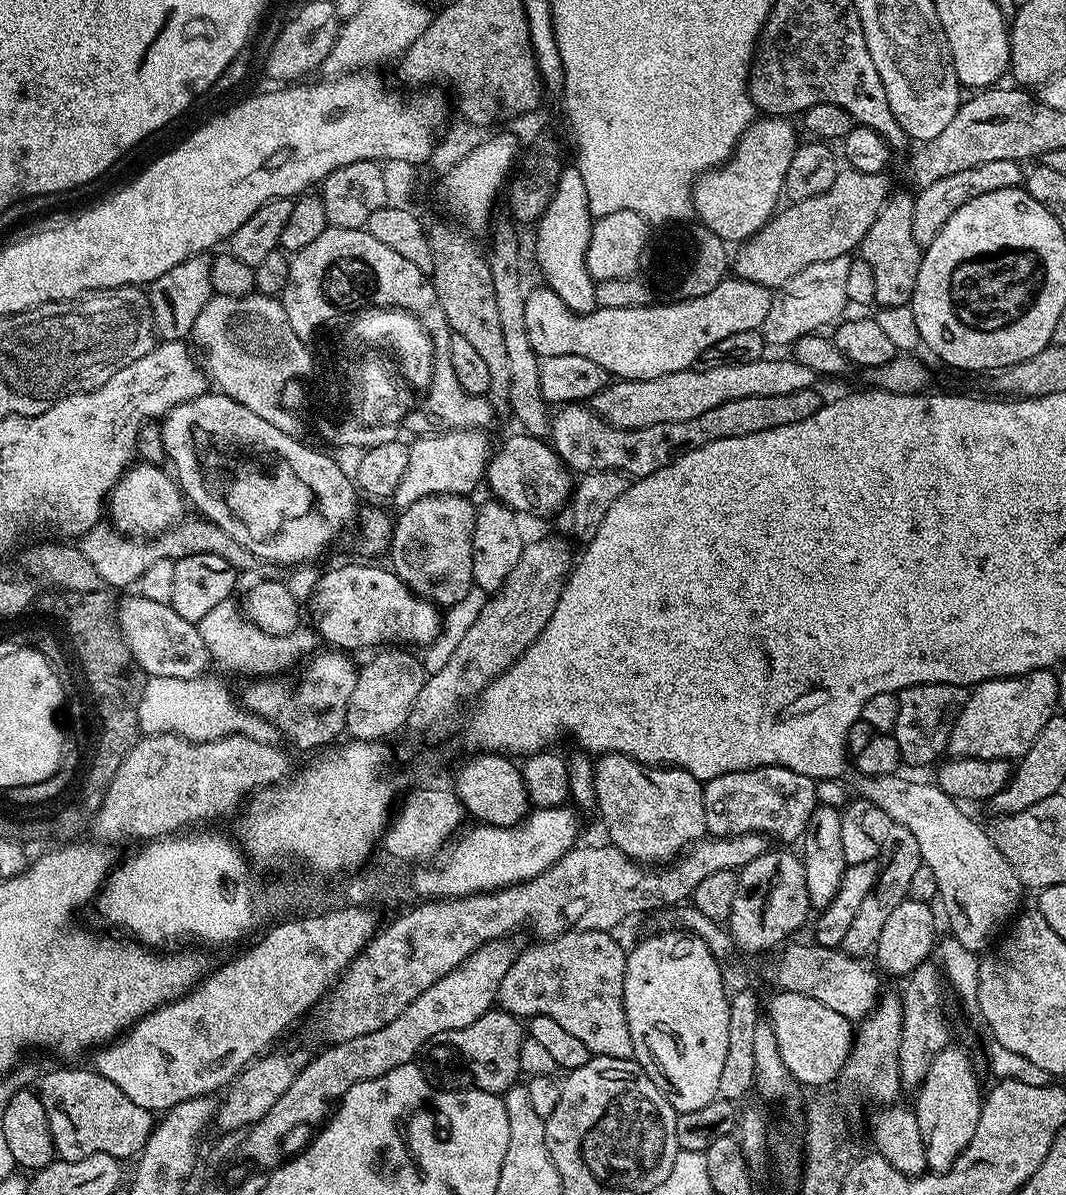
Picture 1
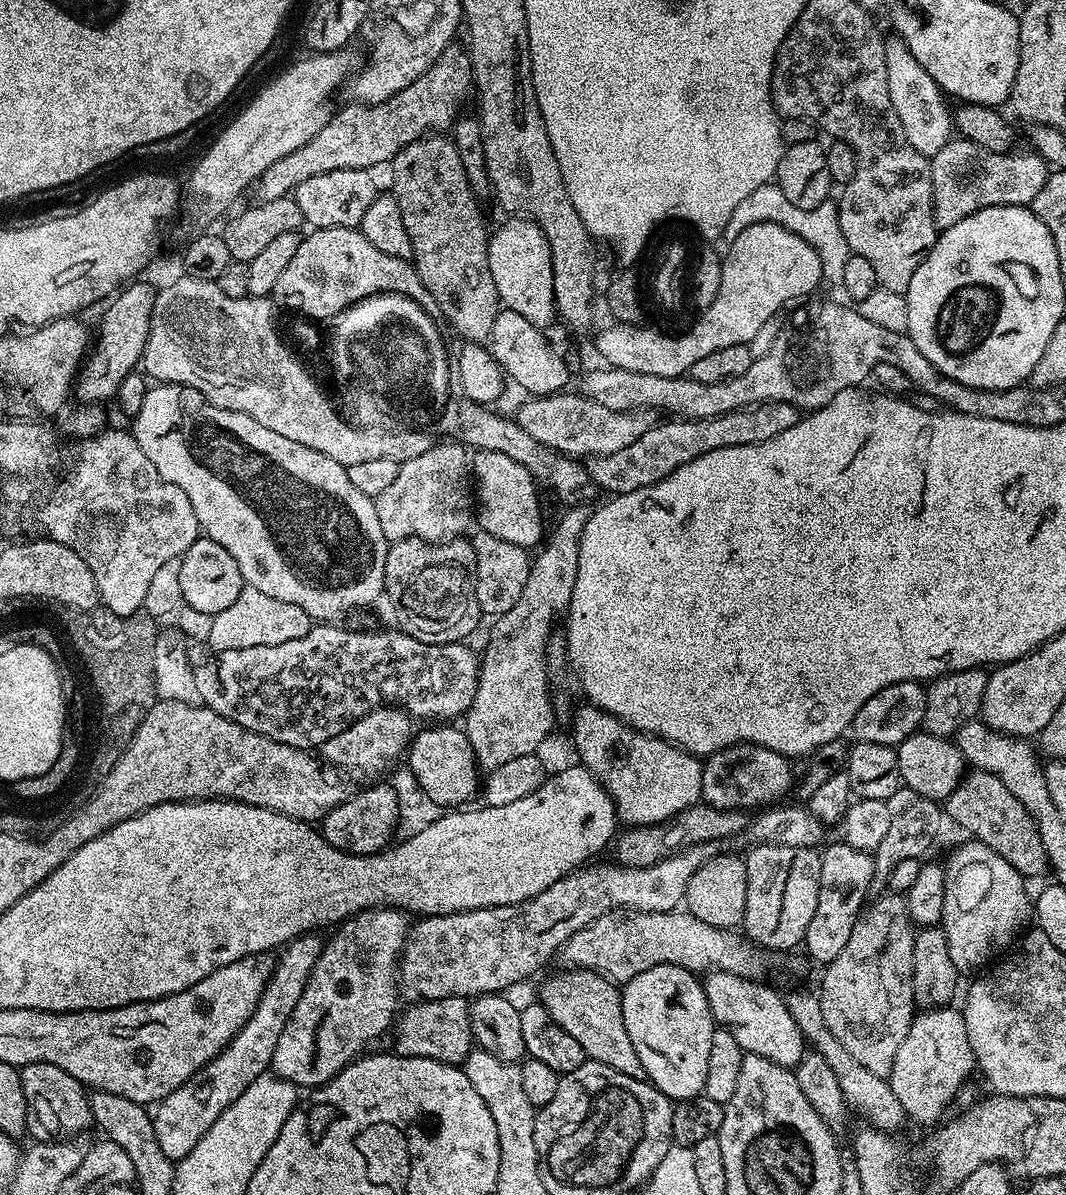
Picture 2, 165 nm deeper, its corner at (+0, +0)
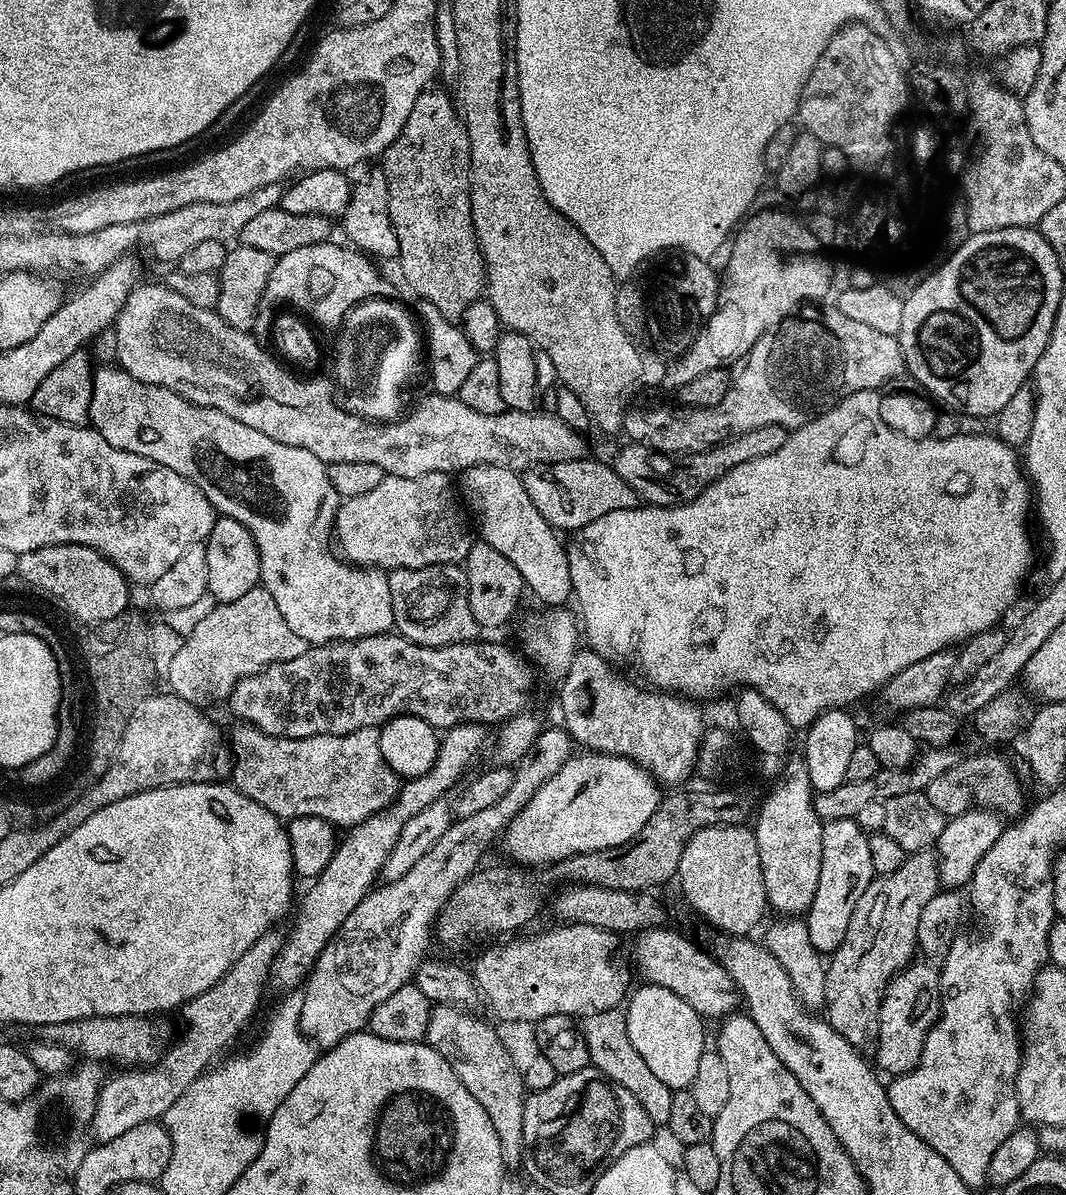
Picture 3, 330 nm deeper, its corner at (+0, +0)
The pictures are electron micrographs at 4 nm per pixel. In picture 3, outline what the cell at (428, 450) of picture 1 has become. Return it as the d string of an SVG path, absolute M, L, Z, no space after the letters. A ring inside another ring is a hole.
M447 472L422 474L418 478L385 475L383 482L376 489L370 490L370 494L361 494L358 498L344 500L336 515L335 547L349 564L362 568L391 570L460 564L467 560L472 543L474 532L470 527L469 517L462 511L453 477Z

